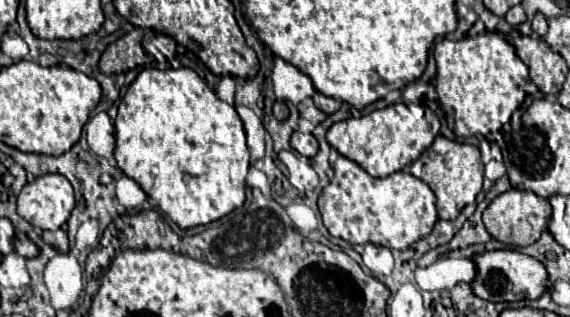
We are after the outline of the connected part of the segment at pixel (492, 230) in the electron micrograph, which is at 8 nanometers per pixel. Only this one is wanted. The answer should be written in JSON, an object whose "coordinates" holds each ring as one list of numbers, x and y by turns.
{"coordinates":[[510,189,506,193,500,193,482,213,482,221,486,231,500,243,504,245,514,245,514,247,526,247,532,245,534,241,540,239,542,231,546,231,548,221,550,221,550,203,544,197,538,197,532,191,518,191]]}

